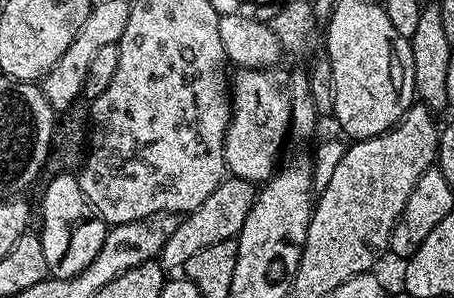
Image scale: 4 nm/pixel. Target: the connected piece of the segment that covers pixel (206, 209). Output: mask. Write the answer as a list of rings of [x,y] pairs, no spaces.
[[[226,177],[194,211],[188,212],[182,218],[181,224],[171,233],[167,245],[163,245],[159,262],[162,268],[184,268],[185,262],[199,249],[207,249],[207,245],[216,245],[219,241],[236,239],[243,229],[243,221],[247,221],[247,213],[251,213],[251,205],[257,199],[258,188],[247,179]]]

